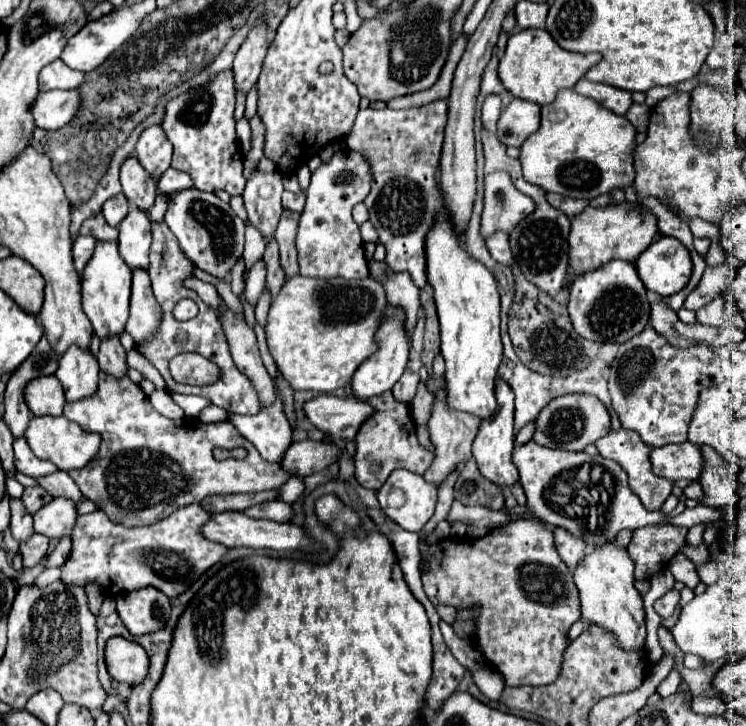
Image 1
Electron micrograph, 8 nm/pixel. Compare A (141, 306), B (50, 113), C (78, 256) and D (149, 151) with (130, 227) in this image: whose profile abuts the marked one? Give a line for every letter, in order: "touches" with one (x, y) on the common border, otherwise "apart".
A: touches (139, 266)
B: apart
C: apart
D: apart

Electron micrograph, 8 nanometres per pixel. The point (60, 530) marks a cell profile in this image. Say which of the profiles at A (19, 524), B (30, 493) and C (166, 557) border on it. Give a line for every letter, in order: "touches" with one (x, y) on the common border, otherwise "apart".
A: touches (32, 524)
B: touches (43, 505)
C: touches (73, 526)

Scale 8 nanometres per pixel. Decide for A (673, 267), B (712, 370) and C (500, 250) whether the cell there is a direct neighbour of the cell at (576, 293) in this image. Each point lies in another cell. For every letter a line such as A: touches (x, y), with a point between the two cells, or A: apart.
A: touches (639, 277)
B: touches (634, 335)
C: apart

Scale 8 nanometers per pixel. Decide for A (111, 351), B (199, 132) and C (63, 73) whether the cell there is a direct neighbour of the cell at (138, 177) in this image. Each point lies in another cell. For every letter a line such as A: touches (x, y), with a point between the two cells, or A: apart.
A: apart
B: apart
C: apart

